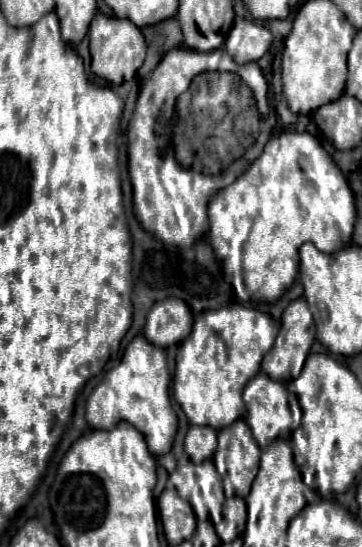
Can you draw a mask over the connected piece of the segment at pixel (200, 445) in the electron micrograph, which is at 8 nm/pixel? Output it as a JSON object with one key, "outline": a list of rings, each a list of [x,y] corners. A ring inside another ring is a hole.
{"outline":[[[189,427],[185,435],[185,453],[193,463],[201,463],[213,457],[217,449],[217,431],[213,427]]]}

